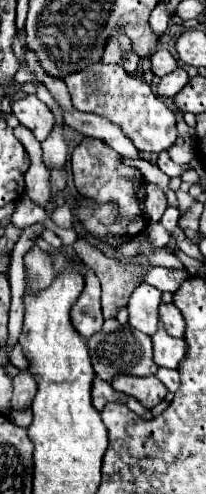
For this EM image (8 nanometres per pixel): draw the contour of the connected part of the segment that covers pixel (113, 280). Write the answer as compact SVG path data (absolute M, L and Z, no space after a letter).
M85 235L77 237L73 249L79 253L79 259L85 263L85 267L89 267L101 281L103 317L115 317L117 311L127 305L129 295L137 287L137 279L131 277L131 273L125 271L125 267L115 259L105 257L97 247L93 247Z

